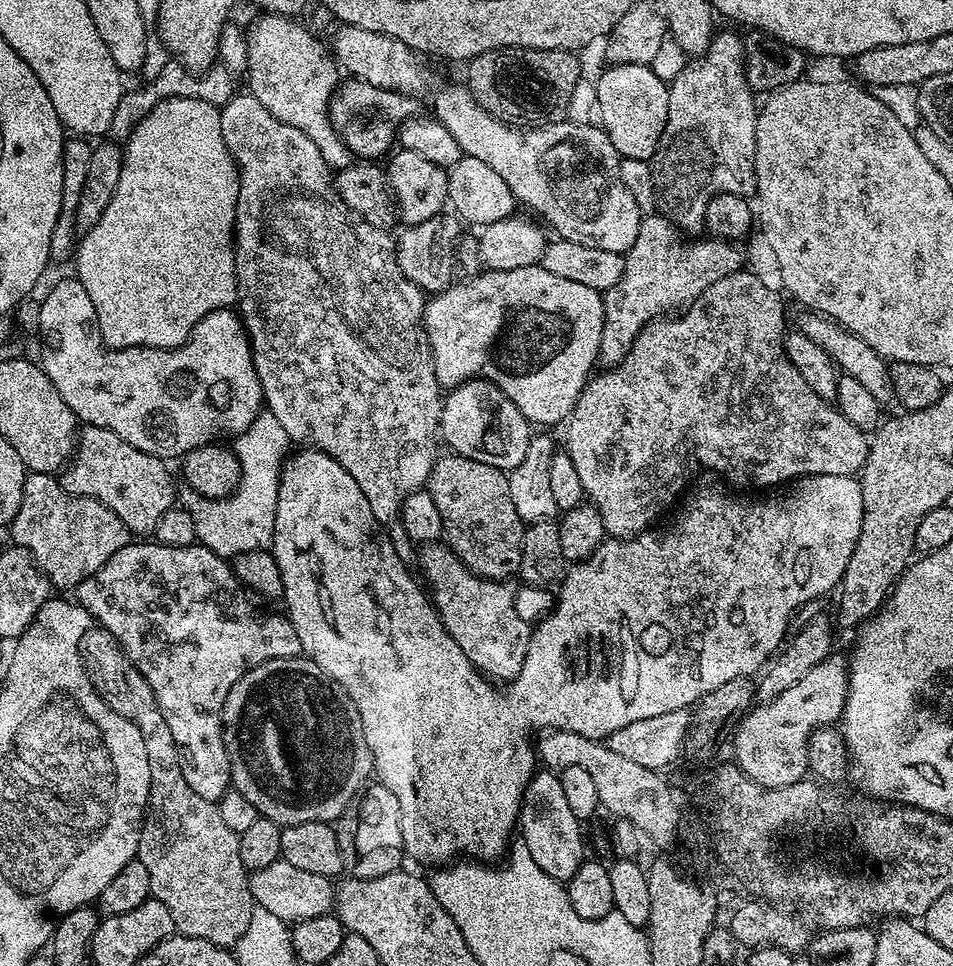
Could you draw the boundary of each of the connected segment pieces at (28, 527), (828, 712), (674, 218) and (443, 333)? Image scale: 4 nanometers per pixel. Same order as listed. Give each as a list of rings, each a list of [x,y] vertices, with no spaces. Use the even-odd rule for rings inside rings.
[[[28,472],[24,478],[22,490],[22,506],[18,506],[18,514],[14,514],[10,525],[12,531],[11,543],[17,548],[23,548],[32,556],[37,568],[48,578],[53,589],[68,588],[74,590],[85,580],[90,578],[118,550],[122,550],[130,542],[130,533],[122,518],[114,514],[101,500],[89,496],[72,496],[60,484],[55,475],[46,472]]]
[[[839,654],[827,656],[822,662],[818,662],[818,666],[814,666],[814,670],[810,670],[810,674],[805,674],[799,682],[794,682],[794,686],[782,690],[778,698],[757,703],[755,707],[745,712],[731,733],[736,767],[763,788],[781,788],[805,779],[809,775],[808,743],[812,733],[818,728],[835,725],[843,717],[847,697],[848,660]]]
[[[717,31],[707,52],[689,59],[688,64],[668,84],[668,121],[651,161],[656,212],[675,224],[684,234],[696,234],[704,228],[706,206],[718,194],[751,197],[756,190],[756,114],[758,100],[746,82],[744,42],[732,32]]]
[[[531,264],[530,266],[522,266],[518,270],[502,270],[501,272],[493,272],[491,270],[484,270],[479,276],[469,276],[461,279],[459,282],[453,282],[449,284],[445,292],[437,292],[431,297],[424,305],[424,329],[428,335],[428,341],[432,347],[432,357],[434,358],[434,370],[436,371],[436,377],[440,383],[441,389],[451,390],[457,388],[459,384],[465,384],[468,380],[475,380],[477,378],[481,380],[488,380],[494,386],[498,386],[498,390],[502,390],[502,394],[506,394],[506,398],[510,398],[514,402],[514,406],[518,406],[518,410],[522,410],[522,414],[527,418],[528,423],[533,426],[539,426],[539,424],[560,424],[563,425],[571,416],[574,406],[578,402],[578,398],[582,394],[585,384],[588,383],[590,377],[593,375],[594,369],[592,369],[592,363],[597,363],[600,355],[600,343],[602,342],[602,330],[604,329],[604,298],[601,293],[590,290],[590,286],[582,286],[579,282],[570,282],[567,278],[558,278],[555,274],[550,274],[550,270],[541,268],[539,264]]]

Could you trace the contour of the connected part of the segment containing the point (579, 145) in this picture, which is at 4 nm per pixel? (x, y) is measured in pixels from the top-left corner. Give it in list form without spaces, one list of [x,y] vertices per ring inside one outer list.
[[[463,83],[448,84],[437,90],[434,116],[442,122],[442,126],[446,126],[446,130],[450,130],[450,134],[454,134],[454,138],[458,138],[463,155],[482,158],[482,162],[486,162],[486,166],[495,170],[502,177],[502,182],[510,186],[521,205],[529,204],[537,212],[537,217],[544,216],[543,223],[549,229],[552,227],[559,239],[582,242],[582,246],[598,246],[598,250],[614,250],[621,254],[634,246],[642,214],[638,210],[638,202],[634,202],[634,194],[630,194],[622,182],[622,157],[614,150],[603,128],[595,123],[572,124],[571,119],[561,124],[547,124],[544,128],[517,128],[503,124],[478,106]]]

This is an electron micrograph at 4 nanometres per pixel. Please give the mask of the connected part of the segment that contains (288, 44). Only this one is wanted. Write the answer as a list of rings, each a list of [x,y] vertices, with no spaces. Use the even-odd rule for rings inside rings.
[[[257,15],[252,29],[247,29],[248,38],[248,80],[247,91],[278,122],[286,126],[294,126],[294,130],[302,130],[314,146],[326,158],[328,167],[333,170],[350,168],[354,163],[352,151],[342,142],[342,138],[334,130],[332,119],[328,116],[328,103],[342,80],[342,72],[337,61],[329,55],[330,48],[308,29],[303,28],[299,19],[291,16]]]

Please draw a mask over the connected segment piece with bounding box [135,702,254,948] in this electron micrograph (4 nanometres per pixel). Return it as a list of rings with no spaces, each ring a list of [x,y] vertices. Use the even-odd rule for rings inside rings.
[[[144,702],[137,710],[135,721],[142,734],[142,742],[146,742],[146,762],[150,762],[150,794],[144,822],[140,825],[136,855],[150,874],[151,899],[162,902],[162,906],[170,910],[170,918],[174,918],[179,935],[202,938],[206,942],[214,942],[219,948],[234,946],[238,938],[242,938],[254,907],[250,876],[240,853],[239,835],[222,822],[220,809],[213,801],[190,790],[178,762],[174,734],[170,734],[170,726],[166,718],[162,718],[162,710],[155,703]]]

